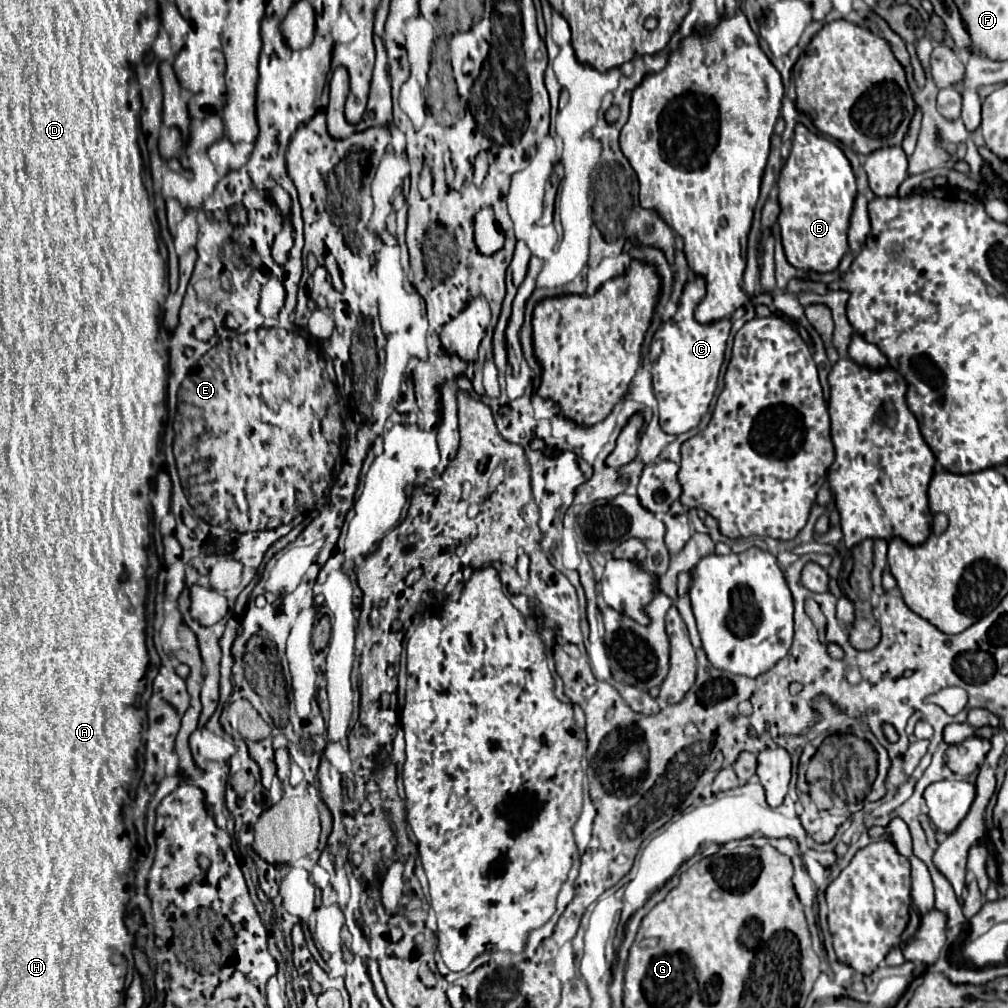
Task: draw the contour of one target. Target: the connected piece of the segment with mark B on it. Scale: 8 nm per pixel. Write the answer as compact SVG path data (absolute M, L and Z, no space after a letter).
M798 123L792 151L778 179L778 203L782 211L777 224L790 265L816 273L838 269L840 259L848 251L846 235L856 193L856 177L844 153L832 141L810 133L802 123Z

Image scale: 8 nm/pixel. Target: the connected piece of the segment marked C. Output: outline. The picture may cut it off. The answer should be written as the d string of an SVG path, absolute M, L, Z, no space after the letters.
M692 275L684 285L676 313L654 333L650 345L652 385L660 407L660 427L670 435L680 435L698 427L702 415L708 411L708 405L714 397L718 373L724 361L730 321L722 319L702 325L694 319L696 301L702 299L704 293L704 277Z

